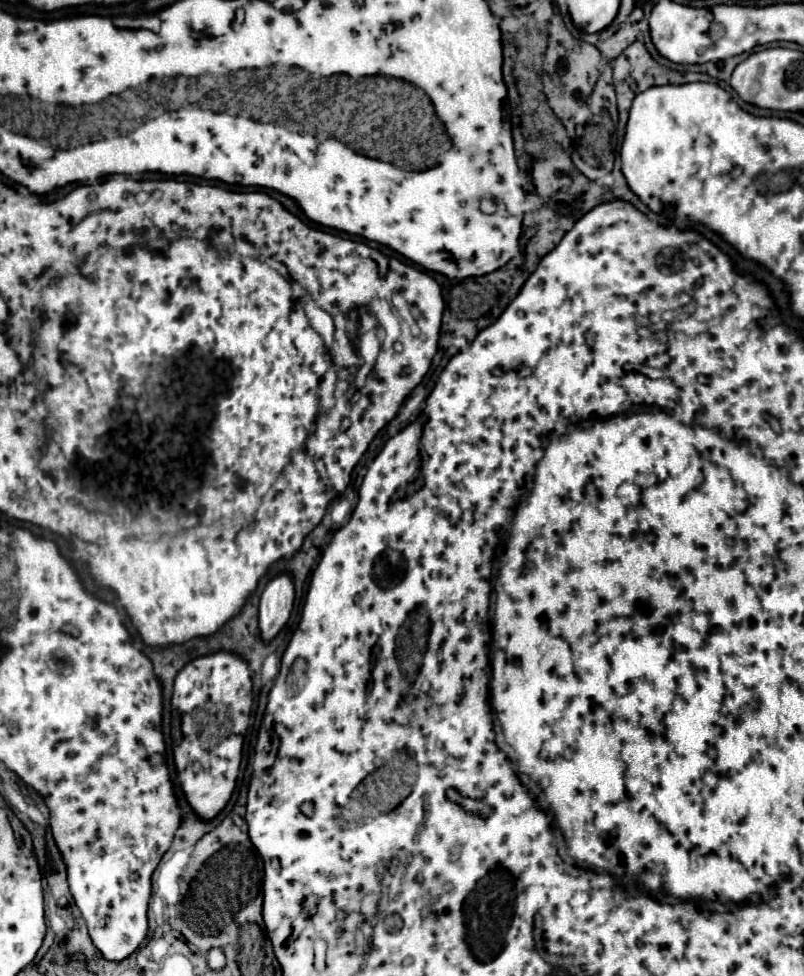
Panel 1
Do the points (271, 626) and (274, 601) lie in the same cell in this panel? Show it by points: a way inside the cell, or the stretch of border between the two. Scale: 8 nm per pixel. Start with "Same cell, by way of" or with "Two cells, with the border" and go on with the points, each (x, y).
Same cell, by way of (278, 623)

